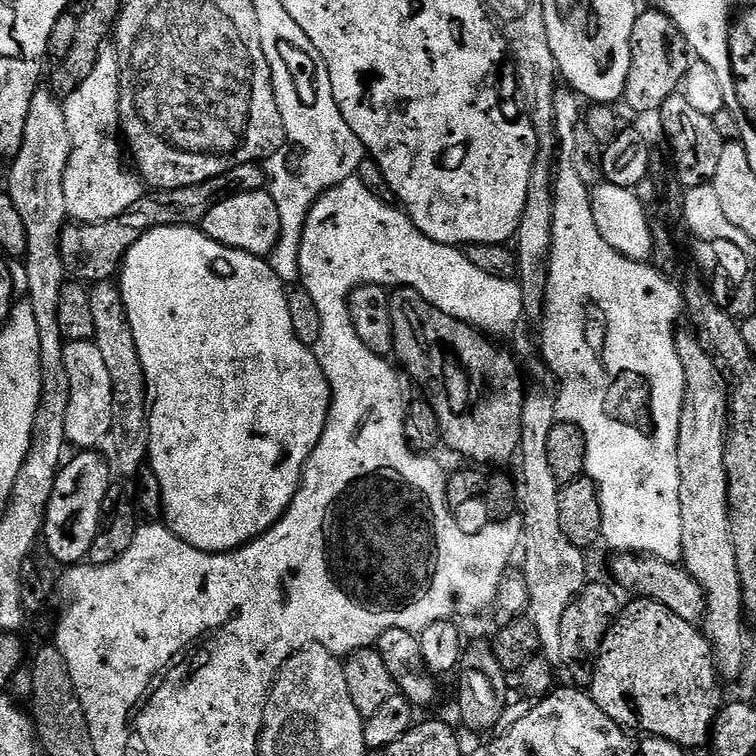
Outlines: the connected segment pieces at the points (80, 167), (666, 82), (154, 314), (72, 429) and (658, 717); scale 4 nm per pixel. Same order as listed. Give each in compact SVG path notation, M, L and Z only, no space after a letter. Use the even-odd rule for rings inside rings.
M106 46L100 51L98 62L94 62L94 70L90 70L90 78L86 78L86 82L82 82L74 94L63 97L62 103L66 130L70 130L72 143L72 153L64 175L68 215L81 224L97 224L99 220L118 218L118 214L130 210L134 202L142 199L146 194L146 185L139 175L130 171L118 139L121 135L120 63L115 47Z
M644 10L637 15L630 38L630 62L623 103L628 103L636 112L659 113L666 98L677 95L690 63L690 49L684 35L663 10Z
M199 227L155 228L139 236L130 246L118 269L120 297L126 306L128 325L134 334L134 346L138 350L140 368L150 393L148 414L147 463L158 478L162 490L166 527L182 542L203 552L232 552L251 540L258 539L282 518L290 506L294 494L300 488L300 475L306 462L318 446L326 430L326 418L332 405L332 391L326 374L318 362L315 351L309 345L298 342L294 334L294 322L290 322L290 306L286 286L274 274L271 263L248 252L234 250L214 242Z
M95 340L67 341L64 346L66 378L70 382L70 406L66 410L66 438L76 450L92 450L107 441L112 431L112 403L114 390L110 370L98 350ZM100 444L100 445L96 445Z
M636 598L633 604L625 603L622 611L612 623L612 629L600 643L600 653L592 668L592 701L621 729L631 730L645 737L659 736L685 750L700 748L709 743L712 724L716 720L726 697L720 689L722 677L716 670L716 659L712 657L712 647L703 631L697 625L678 618L657 600Z

